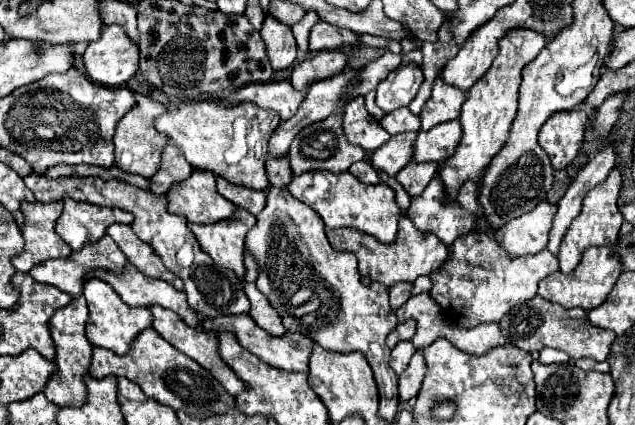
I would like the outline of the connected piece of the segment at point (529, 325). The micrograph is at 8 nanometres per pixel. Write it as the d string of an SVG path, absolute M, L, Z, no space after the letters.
M535 296L533 300L517 304L509 314L503 316L499 326L501 326L503 336L509 338L509 342L513 346L517 346L525 352L535 352L535 350L541 350L543 346L551 346L551 348L567 352L575 360L587 356L597 362L603 362L603 360L607 360L611 342L615 340L613 330L603 330L603 328L589 324L587 312L583 308L567 310L541 296Z

